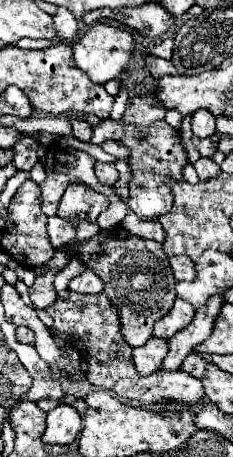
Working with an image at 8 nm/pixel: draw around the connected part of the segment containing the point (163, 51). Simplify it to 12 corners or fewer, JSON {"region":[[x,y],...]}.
{"region":[[165,38],[153,46],[149,54],[159,58],[171,58],[173,40]]}

